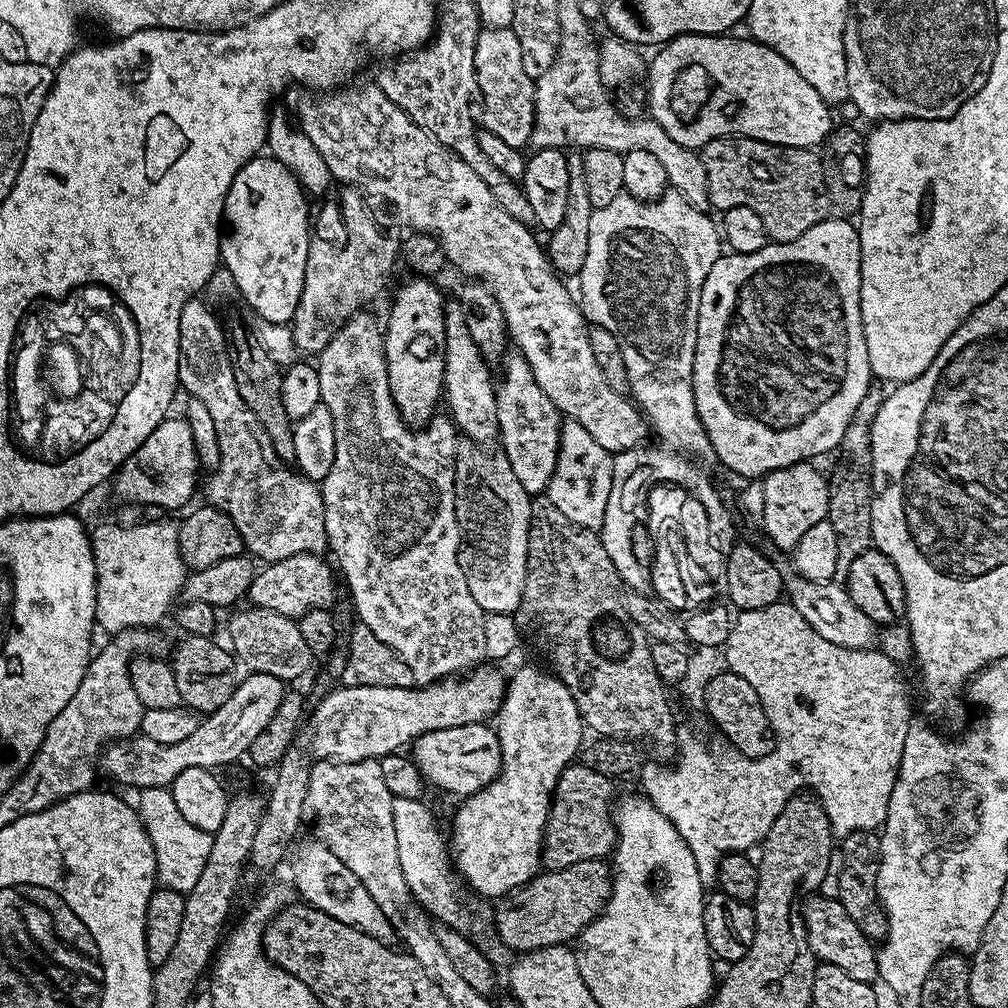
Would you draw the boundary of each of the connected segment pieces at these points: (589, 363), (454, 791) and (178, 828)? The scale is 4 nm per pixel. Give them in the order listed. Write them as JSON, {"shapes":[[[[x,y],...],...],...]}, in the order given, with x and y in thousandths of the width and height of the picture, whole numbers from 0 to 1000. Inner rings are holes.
{"shapes":[[[[365,81],[362,87],[349,86],[341,85],[336,89],[322,90],[320,93],[302,93],[302,96],[294,103],[294,111],[298,114],[296,126],[299,131],[304,133],[304,137],[308,137],[308,141],[312,141],[312,149],[315,149],[315,153],[319,153],[319,161],[323,161],[330,180],[336,181],[341,185],[353,185],[358,182],[356,180],[357,175],[362,175],[365,178],[364,189],[370,195],[378,194],[381,197],[378,199],[384,200],[390,210],[395,208],[399,211],[396,217],[397,222],[414,230],[425,231],[433,235],[434,240],[437,241],[438,248],[440,250],[441,259],[445,263],[448,264],[449,262],[458,273],[462,274],[460,276],[467,276],[469,279],[475,279],[484,284],[498,306],[498,312],[501,313],[504,337],[507,338],[510,345],[512,341],[511,348],[519,353],[522,360],[526,363],[526,367],[530,371],[534,383],[538,383],[542,395],[546,395],[546,399],[550,399],[550,403],[556,406],[563,416],[577,422],[588,433],[589,438],[593,438],[593,442],[597,442],[605,449],[614,450],[614,448],[623,448],[626,444],[633,443],[642,433],[645,433],[644,422],[641,420],[640,414],[636,411],[632,402],[620,390],[605,387],[605,382],[601,380],[601,375],[597,372],[593,359],[589,359],[589,346],[585,344],[585,335],[583,334],[585,322],[580,317],[578,309],[574,301],[569,297],[568,291],[567,294],[563,291],[563,286],[560,283],[563,281],[546,265],[541,249],[538,247],[537,239],[535,242],[528,235],[529,227],[523,222],[506,216],[506,212],[502,212],[502,208],[498,208],[498,204],[494,204],[490,192],[486,192],[486,185],[482,185],[482,181],[478,181],[478,177],[474,177],[474,173],[470,173],[470,169],[466,169],[466,165],[462,165],[462,161],[458,161],[458,157],[454,157],[446,148],[435,142],[426,131],[416,127],[401,110],[395,105],[391,105],[391,101],[387,101],[387,97],[383,97],[383,93],[379,93],[379,89],[373,86],[372,82]]],[[[463,718],[462,720],[446,720],[442,724],[431,724],[414,730],[407,742],[409,755],[421,770],[426,779],[445,786],[451,792],[470,789],[478,784],[496,767],[496,737],[492,731],[491,721],[479,718]]],[[[145,782],[138,790],[139,813],[153,839],[156,874],[174,885],[185,887],[192,883],[192,875],[196,875],[197,869],[200,868],[200,859],[204,859],[204,851],[208,851],[211,826],[194,822],[181,812],[178,800],[174,798],[167,782]]]]}

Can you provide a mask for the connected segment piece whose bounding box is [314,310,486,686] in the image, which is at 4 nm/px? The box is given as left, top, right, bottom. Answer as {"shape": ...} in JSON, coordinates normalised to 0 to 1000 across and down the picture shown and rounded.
{"shape":[[[365,308],[351,311],[342,321],[338,321],[337,326],[327,335],[325,342],[315,350],[315,357],[317,362],[315,360],[313,362],[312,372],[317,380],[317,400],[323,403],[323,407],[327,407],[327,415],[331,415],[331,462],[327,462],[327,470],[323,470],[323,474],[317,480],[317,489],[321,495],[321,521],[325,531],[325,544],[333,551],[332,559],[335,561],[336,570],[339,575],[341,570],[341,575],[345,578],[349,599],[357,610],[354,611],[356,618],[367,621],[367,625],[371,625],[373,632],[379,633],[383,641],[387,641],[397,650],[403,657],[403,661],[407,661],[414,680],[432,679],[434,675],[459,668],[481,654],[478,621],[482,608],[474,601],[474,597],[470,597],[470,589],[466,589],[466,581],[462,581],[458,562],[454,562],[456,527],[452,517],[452,499],[450,498],[454,426],[440,411],[430,413],[424,421],[414,425],[402,421],[387,391],[379,325],[378,322],[377,325],[373,322],[372,315],[365,311]]]}

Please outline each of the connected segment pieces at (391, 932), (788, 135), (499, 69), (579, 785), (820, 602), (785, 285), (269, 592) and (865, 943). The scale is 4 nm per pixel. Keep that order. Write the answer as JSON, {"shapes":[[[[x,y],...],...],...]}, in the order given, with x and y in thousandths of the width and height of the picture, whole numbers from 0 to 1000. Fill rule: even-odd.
{"shapes":[[[[305,831],[293,838],[289,846],[290,851],[290,873],[294,876],[294,881],[298,884],[297,892],[301,896],[309,897],[310,900],[327,907],[327,911],[335,911],[335,915],[343,915],[343,919],[351,919],[367,931],[377,933],[380,937],[392,938],[395,933],[393,918],[383,907],[379,907],[379,899],[371,895],[367,883],[359,879],[355,867],[347,863],[335,851],[331,851],[329,844],[313,831]]],[[[715,34],[713,36],[670,36],[668,40],[664,40],[662,44],[654,49],[655,52],[641,67],[641,83],[643,79],[643,107],[646,118],[651,119],[653,125],[657,125],[657,129],[661,131],[677,146],[689,149],[697,148],[699,143],[706,139],[711,139],[717,135],[739,135],[745,139],[755,139],[761,143],[771,143],[772,145],[784,145],[785,147],[805,147],[816,144],[824,133],[827,120],[825,120],[826,108],[815,97],[815,93],[812,93],[812,89],[808,89],[808,85],[804,85],[804,81],[800,81],[800,77],[796,77],[796,73],[792,73],[792,69],[788,69],[788,65],[784,65],[784,62],[780,62],[780,58],[776,58],[776,54],[772,54],[764,46],[754,44],[745,38],[739,40],[729,40],[729,35]]],[[[477,27],[470,46],[470,73],[474,103],[476,99],[475,126],[498,137],[502,145],[519,148],[530,129],[532,80],[518,65],[518,46],[508,27]]],[[[568,756],[552,777],[548,803],[540,820],[538,857],[545,865],[569,859],[569,855],[593,853],[603,848],[611,839],[608,771],[598,770],[578,756]]],[[[786,569],[786,572],[783,570],[780,575],[780,591],[792,605],[792,609],[796,609],[796,613],[804,617],[804,621],[812,625],[812,629],[815,629],[815,633],[827,637],[829,641],[839,641],[843,645],[869,643],[870,619],[859,613],[859,609],[855,609],[851,601],[847,601],[840,582],[836,578],[829,578],[833,577],[801,575],[798,571]]],[[[822,216],[812,220],[812,224],[804,224],[804,228],[800,228],[800,232],[788,240],[764,240],[756,248],[748,248],[748,252],[715,252],[708,264],[704,264],[704,272],[700,272],[692,304],[692,339],[687,372],[688,399],[694,422],[700,427],[708,452],[724,467],[740,472],[739,474],[757,474],[778,463],[809,457],[809,452],[817,452],[825,447],[828,449],[839,431],[839,423],[843,423],[843,415],[847,415],[847,407],[851,407],[856,397],[862,396],[861,384],[867,381],[867,374],[863,351],[859,347],[859,331],[853,307],[853,231],[850,223],[841,219],[844,217],[829,217]]],[[[301,548],[292,550],[288,554],[263,559],[253,568],[244,590],[245,594],[255,603],[272,605],[272,609],[291,613],[302,611],[313,603],[328,600],[328,595],[333,591],[334,572],[331,570],[330,561],[328,559],[325,561],[321,554],[317,550]]],[[[807,888],[797,898],[796,904],[798,918],[802,924],[802,934],[811,953],[831,958],[831,962],[839,962],[839,966],[843,966],[843,970],[851,970],[851,974],[864,977],[870,975],[873,966],[873,959],[869,953],[870,938],[861,933],[859,927],[855,927],[855,923],[851,923],[850,916],[847,915],[847,911],[843,911],[843,907],[839,907],[839,899],[835,899],[832,891]]]]}

